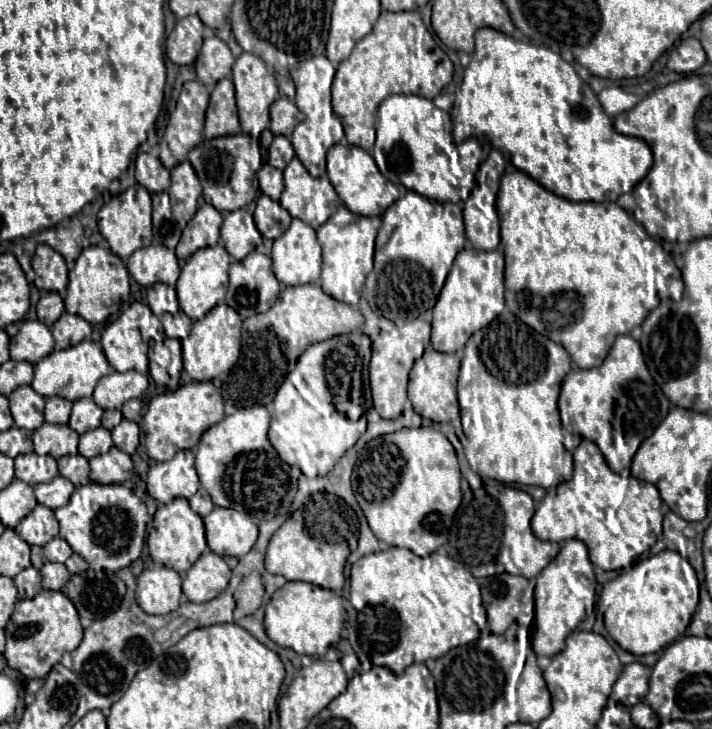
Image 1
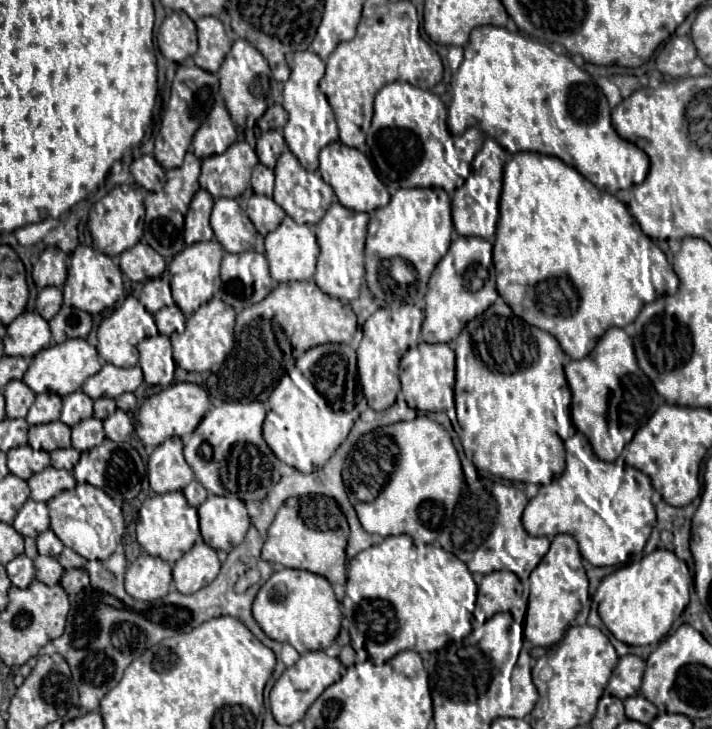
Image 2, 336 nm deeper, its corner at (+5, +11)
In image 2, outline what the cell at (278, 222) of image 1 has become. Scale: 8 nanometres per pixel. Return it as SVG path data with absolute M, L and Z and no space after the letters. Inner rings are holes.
M253 194L247 200L247 216L255 224L257 232L265 236L281 224L281 220L285 218L285 210L281 206L277 206L271 198Z

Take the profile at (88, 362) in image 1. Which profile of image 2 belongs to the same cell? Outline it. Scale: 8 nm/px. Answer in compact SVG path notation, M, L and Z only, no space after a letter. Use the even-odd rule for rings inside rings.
M71 338L71 340L65 340L63 344L55 344L55 346L49 346L45 350L41 350L39 354L33 356L31 364L29 364L29 370L25 372L23 376L23 382L35 392L35 394L41 394L41 392L55 392L59 396L67 396L71 392L77 392L81 390L83 382L97 374L101 370L101 360L99 360L99 354L95 350L95 346L91 346L87 340L83 338Z

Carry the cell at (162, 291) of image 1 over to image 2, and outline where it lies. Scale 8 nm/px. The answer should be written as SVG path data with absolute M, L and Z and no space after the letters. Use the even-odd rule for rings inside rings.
M158 277L147 280L143 286L143 292L139 296L141 304L149 312L157 312L165 306L174 304L172 292L167 277Z

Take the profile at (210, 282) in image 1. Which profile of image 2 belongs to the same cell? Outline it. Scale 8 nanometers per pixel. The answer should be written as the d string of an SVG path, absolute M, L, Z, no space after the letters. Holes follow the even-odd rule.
M217 240L209 242L197 242L187 246L183 252L179 252L171 264L169 264L169 280L171 280L171 290L173 290L173 300L181 308L185 316L191 316L201 304L211 300L215 290L221 286L219 278L219 266L223 258L223 248Z

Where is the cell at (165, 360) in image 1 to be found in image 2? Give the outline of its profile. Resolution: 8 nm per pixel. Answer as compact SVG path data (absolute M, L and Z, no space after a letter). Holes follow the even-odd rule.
M170 336L147 338L139 344L139 364L145 382L151 386L169 386L175 372Z

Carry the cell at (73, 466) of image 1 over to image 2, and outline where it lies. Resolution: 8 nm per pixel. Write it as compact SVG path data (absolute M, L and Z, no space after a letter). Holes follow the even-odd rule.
M59 448L51 452L51 466L53 468L63 468L63 470L73 470L75 464L79 462L79 452L75 448Z

